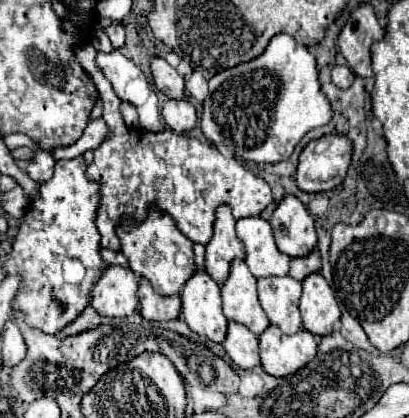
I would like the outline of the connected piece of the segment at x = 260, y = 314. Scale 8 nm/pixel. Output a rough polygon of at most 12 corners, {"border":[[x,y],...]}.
{"border":[[240,259],[222,285],[228,321],[268,329],[256,279]]}

